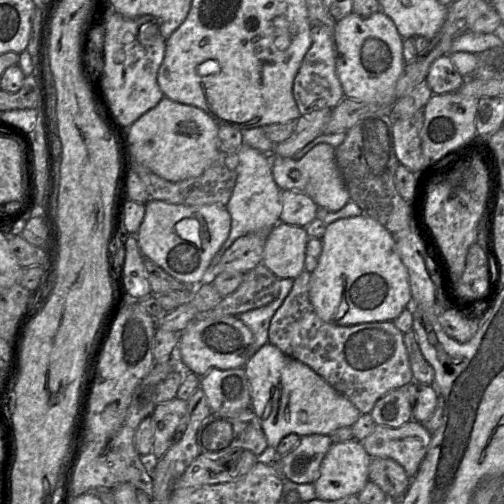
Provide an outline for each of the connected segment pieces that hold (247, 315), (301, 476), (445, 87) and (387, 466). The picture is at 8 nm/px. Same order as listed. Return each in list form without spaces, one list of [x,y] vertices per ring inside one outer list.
[[[279,279],[279,294],[268,305],[252,309],[238,315],[239,319],[251,330],[254,342],[253,351],[256,352],[264,344],[269,343],[268,332],[270,322],[293,286],[293,279]]]
[[[323,434],[301,437],[294,450],[278,457],[282,472],[292,482],[314,484],[320,475],[321,462],[332,444],[330,436]]]
[[[450,55],[437,58],[431,65],[425,81],[433,94],[456,92],[465,82],[458,70],[451,62]]]
[[[383,457],[370,458],[369,480],[378,485],[391,501],[401,500],[411,484],[411,478],[398,462]]]

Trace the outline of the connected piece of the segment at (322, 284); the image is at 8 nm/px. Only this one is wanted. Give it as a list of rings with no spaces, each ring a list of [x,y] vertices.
[[[365,214],[337,219],[326,225],[317,265],[310,275],[309,298],[316,314],[333,325],[393,321],[412,305],[408,270],[397,252],[393,235],[382,224]]]

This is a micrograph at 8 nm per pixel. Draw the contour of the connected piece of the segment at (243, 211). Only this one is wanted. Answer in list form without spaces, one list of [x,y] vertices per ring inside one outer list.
[[[242,144],[237,150],[239,163],[237,166],[237,179],[231,197],[226,204],[226,209],[231,216],[231,228],[226,241],[218,252],[213,256],[208,266],[202,283],[212,283],[216,275],[214,267],[219,263],[223,254],[233,242],[247,234],[267,234],[280,222],[282,202],[281,189],[273,179],[271,170],[271,155],[264,154],[248,145]]]

